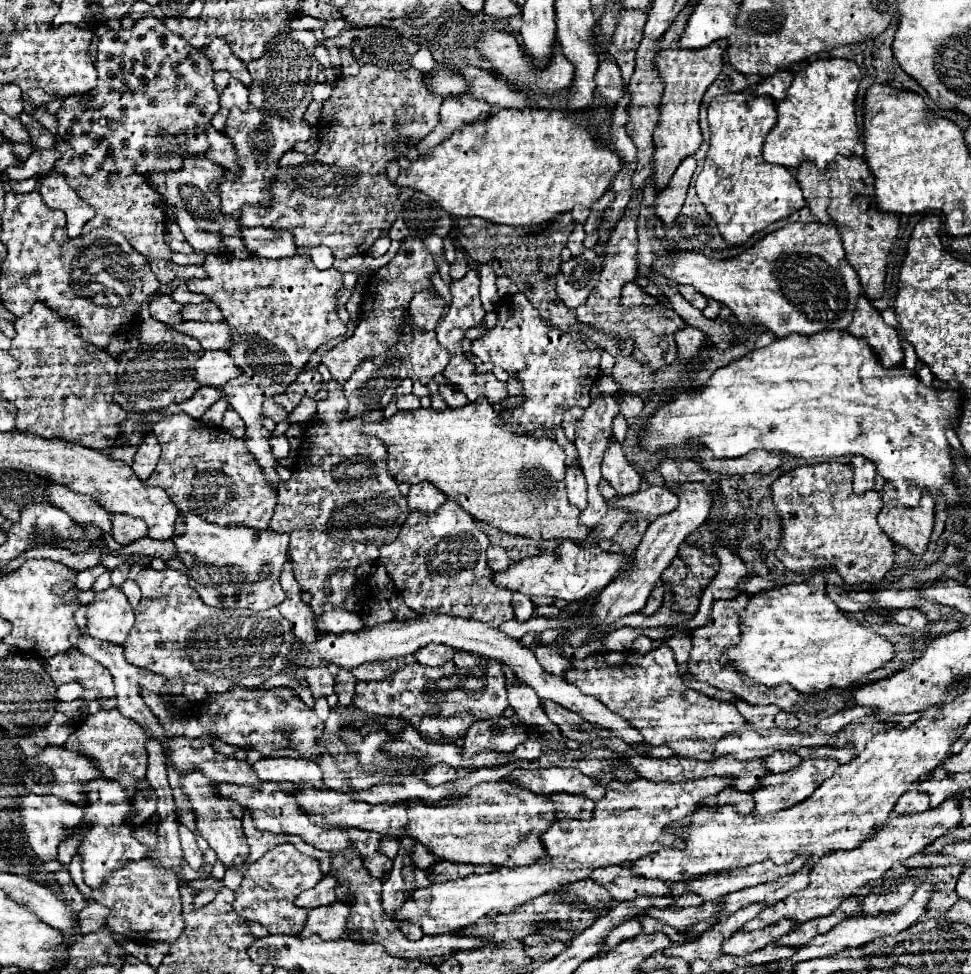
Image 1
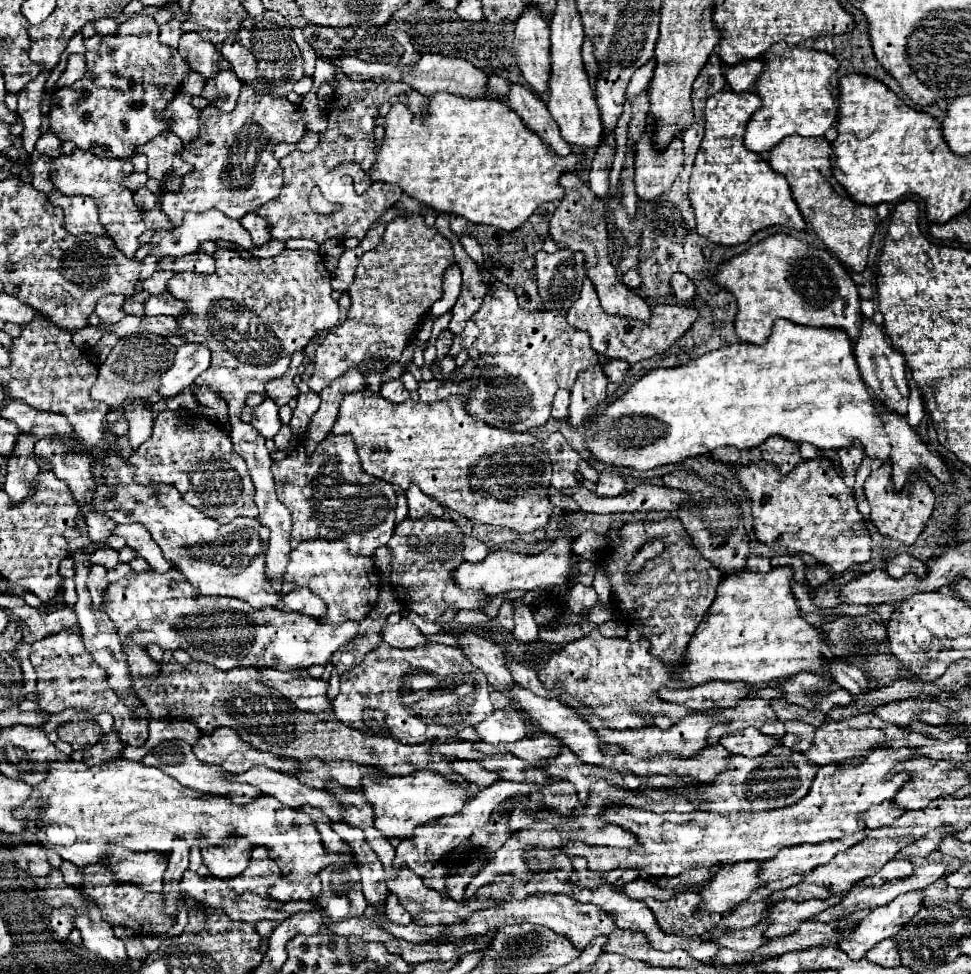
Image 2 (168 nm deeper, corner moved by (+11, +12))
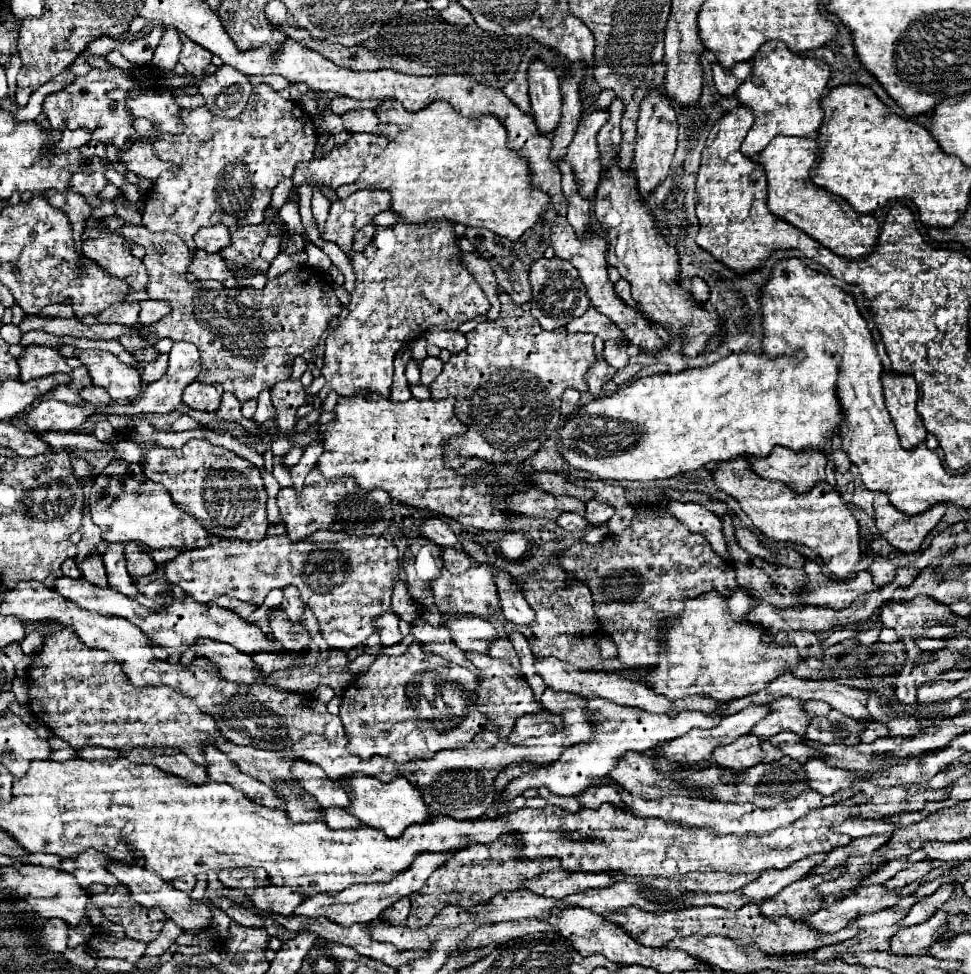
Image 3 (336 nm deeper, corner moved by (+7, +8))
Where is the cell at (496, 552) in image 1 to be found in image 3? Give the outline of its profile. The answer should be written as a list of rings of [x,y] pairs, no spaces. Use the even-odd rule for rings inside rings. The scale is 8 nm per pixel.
[[[447,547],[443,549],[442,559],[444,567],[453,575],[464,573],[471,566],[471,557],[463,550]]]

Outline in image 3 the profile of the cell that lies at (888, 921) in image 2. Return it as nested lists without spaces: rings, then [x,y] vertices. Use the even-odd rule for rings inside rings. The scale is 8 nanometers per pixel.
[[[953,883],[941,885],[933,895],[925,897],[925,899],[919,901],[917,905],[913,905],[911,911],[909,911],[909,915],[907,915],[905,919],[901,919],[901,929],[903,929],[903,927],[911,927],[911,925],[919,925],[919,923],[927,921],[931,915],[935,915],[935,913],[943,907],[943,903],[951,897],[953,889],[955,889]]]

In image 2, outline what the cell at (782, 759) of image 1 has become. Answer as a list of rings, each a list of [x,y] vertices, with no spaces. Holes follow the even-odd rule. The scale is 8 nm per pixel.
[[[745,729],[741,733],[735,733],[735,735],[727,735],[727,737],[721,737],[719,743],[735,753],[735,755],[745,755],[745,757],[757,757],[757,755],[765,755],[769,753],[773,747],[779,745],[779,741],[771,735],[763,735],[759,729]]]

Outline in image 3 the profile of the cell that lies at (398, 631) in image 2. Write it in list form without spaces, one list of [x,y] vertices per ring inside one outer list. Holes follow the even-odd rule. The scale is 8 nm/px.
[[[387,611],[385,615],[379,615],[375,619],[375,629],[379,631],[379,643],[381,643],[381,647],[397,645],[399,639],[401,639],[399,617],[393,611]]]

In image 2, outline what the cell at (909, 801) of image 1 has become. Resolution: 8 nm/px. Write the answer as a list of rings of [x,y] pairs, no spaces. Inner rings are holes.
[[[889,801],[889,803],[881,803],[881,805],[871,807],[869,811],[865,811],[863,819],[865,819],[865,823],[867,823],[869,829],[877,829],[877,827],[883,827],[883,825],[891,825],[893,819],[899,817],[899,815],[903,815],[903,813],[905,811],[899,805],[895,805],[893,801]]]

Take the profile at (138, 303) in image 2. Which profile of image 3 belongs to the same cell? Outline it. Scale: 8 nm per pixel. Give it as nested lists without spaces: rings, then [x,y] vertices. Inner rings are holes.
[[[119,303],[111,305],[101,315],[97,315],[99,323],[121,323],[121,325],[135,325],[139,315],[139,303]]]

